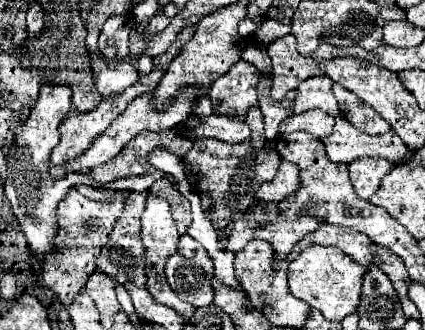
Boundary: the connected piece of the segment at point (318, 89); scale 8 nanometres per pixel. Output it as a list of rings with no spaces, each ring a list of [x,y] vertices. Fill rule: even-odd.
[[[314,76],[306,82],[302,82],[296,88],[296,100],[294,100],[294,108],[292,114],[298,112],[306,112],[312,108],[320,108],[330,116],[340,116],[338,110],[338,102],[332,94],[332,80],[328,76]]]

